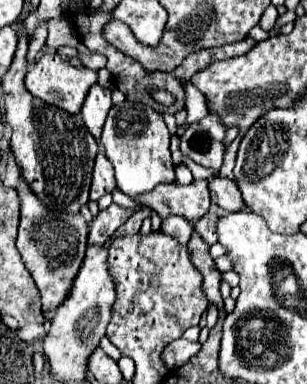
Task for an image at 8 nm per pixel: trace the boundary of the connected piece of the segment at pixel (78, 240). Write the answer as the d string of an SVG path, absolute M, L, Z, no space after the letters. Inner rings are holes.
M23 180L19 182L17 192L21 198L21 224L17 236L17 250L41 292L43 312L47 318L51 318L55 306L59 306L59 302L63 302L63 298L67 296L67 286L71 286L71 278L75 278L75 274L79 272L87 246L89 226L81 214L77 216L51 214L35 198L35 194L29 190L29 186Z

